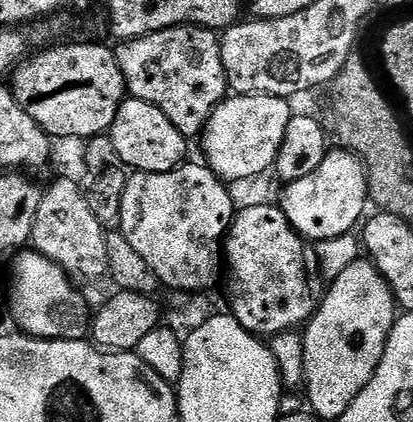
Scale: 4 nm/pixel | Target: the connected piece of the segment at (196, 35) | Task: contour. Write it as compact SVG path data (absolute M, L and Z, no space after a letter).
M167 28L140 36L137 40L126 40L119 45L120 69L124 74L127 95L133 100L150 102L174 122L174 126L185 138L199 137L206 128L212 112L229 95L228 75L224 69L221 37L211 28Z

